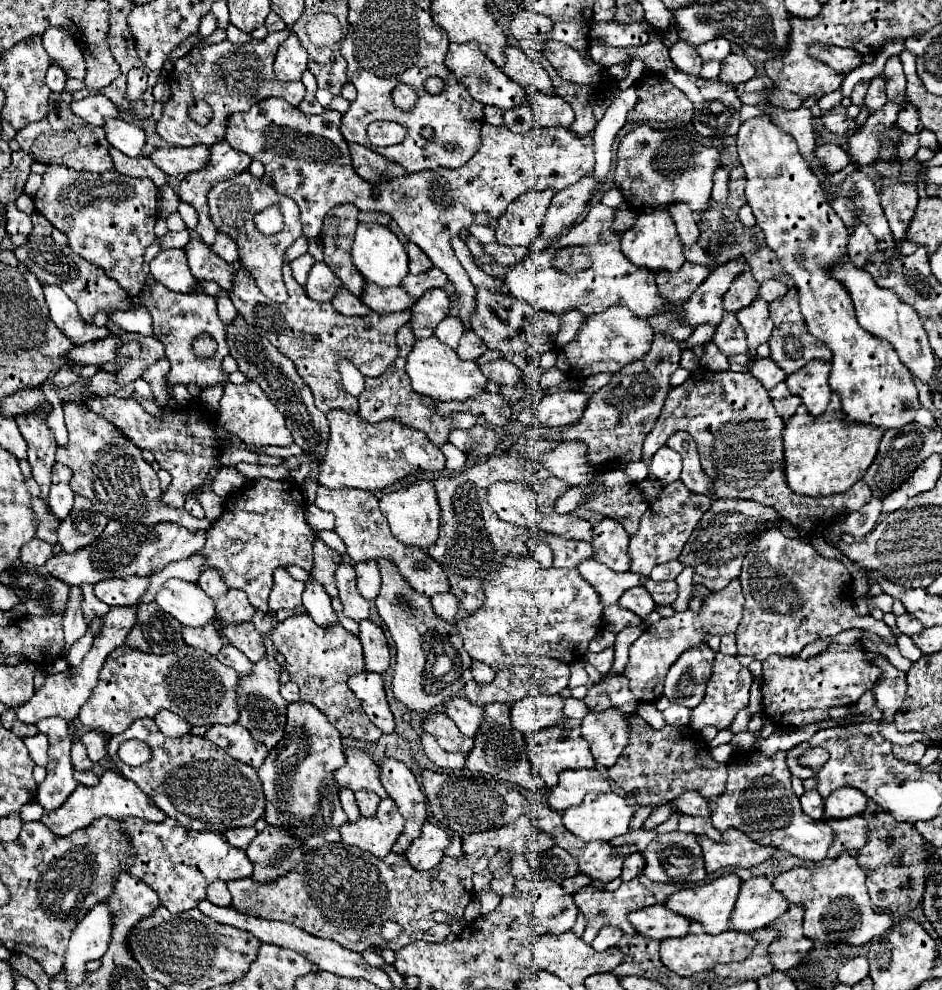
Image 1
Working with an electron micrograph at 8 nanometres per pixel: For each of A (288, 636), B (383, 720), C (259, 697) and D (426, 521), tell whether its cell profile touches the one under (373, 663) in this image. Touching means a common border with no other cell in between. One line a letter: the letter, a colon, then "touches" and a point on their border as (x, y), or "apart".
A: touches (363, 652)
B: touches (373, 671)
C: apart
D: apart

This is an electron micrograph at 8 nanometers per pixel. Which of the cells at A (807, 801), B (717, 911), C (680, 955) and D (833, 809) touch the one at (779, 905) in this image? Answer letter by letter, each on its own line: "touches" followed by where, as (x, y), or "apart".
A: apart
B: touches (734, 905)
C: touches (740, 930)
D: apart

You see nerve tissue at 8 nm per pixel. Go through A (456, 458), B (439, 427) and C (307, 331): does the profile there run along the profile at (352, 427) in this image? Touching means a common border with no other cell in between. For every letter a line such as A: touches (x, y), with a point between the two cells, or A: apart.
A: touches (445, 458)
B: touches (402, 425)
C: touches (341, 409)

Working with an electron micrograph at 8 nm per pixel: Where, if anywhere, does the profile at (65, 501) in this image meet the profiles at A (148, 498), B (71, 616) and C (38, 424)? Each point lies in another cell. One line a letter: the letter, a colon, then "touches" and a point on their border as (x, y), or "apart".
A: touches (71, 488)
B: apart
C: touches (48, 492)

